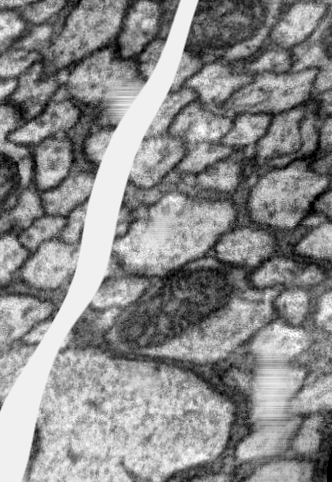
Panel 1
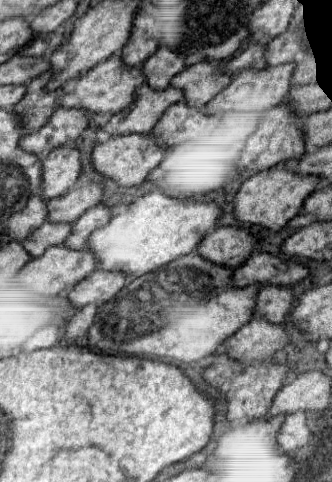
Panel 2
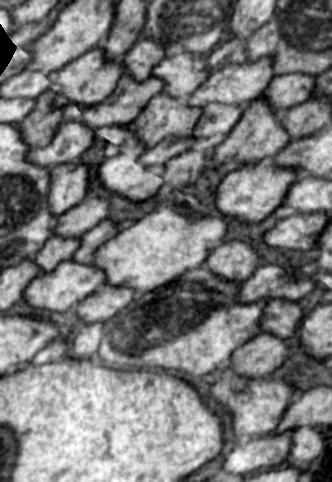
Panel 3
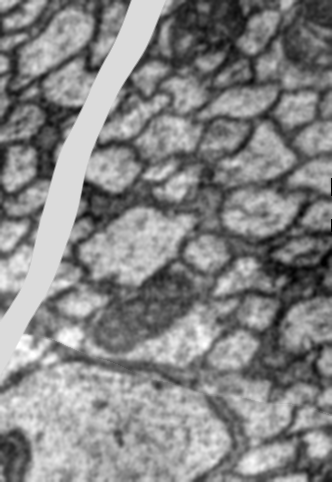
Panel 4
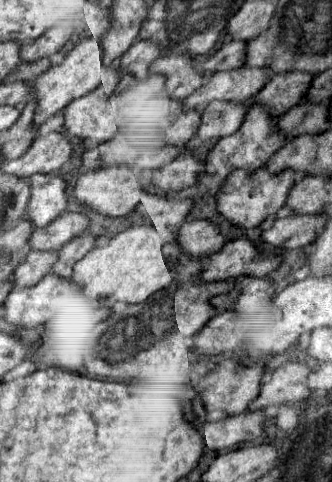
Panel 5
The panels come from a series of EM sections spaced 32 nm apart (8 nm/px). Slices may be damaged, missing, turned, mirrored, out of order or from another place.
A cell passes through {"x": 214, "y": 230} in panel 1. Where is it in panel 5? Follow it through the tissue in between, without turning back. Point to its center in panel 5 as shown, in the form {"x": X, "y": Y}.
{"x": 143, "y": 260}

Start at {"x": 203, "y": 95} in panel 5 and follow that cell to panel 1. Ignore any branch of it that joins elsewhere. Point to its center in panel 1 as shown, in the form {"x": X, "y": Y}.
{"x": 274, "y": 93}

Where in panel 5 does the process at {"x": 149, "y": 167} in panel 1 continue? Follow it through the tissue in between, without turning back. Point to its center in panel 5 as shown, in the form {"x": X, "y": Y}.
{"x": 113, "y": 193}

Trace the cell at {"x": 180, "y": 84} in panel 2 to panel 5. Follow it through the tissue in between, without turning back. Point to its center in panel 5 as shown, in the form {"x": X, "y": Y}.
{"x": 182, "y": 76}

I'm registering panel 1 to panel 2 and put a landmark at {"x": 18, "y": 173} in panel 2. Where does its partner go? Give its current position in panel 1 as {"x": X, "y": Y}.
{"x": 4, "y": 167}

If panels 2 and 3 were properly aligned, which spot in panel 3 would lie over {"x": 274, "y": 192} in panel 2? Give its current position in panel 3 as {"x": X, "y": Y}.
{"x": 260, "y": 180}

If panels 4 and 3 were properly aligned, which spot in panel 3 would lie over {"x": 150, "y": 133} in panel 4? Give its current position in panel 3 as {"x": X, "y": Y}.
{"x": 141, "y": 120}

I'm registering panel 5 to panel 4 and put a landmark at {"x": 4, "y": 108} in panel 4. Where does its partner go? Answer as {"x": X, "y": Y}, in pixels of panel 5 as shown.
{"x": 34, "y": 136}

